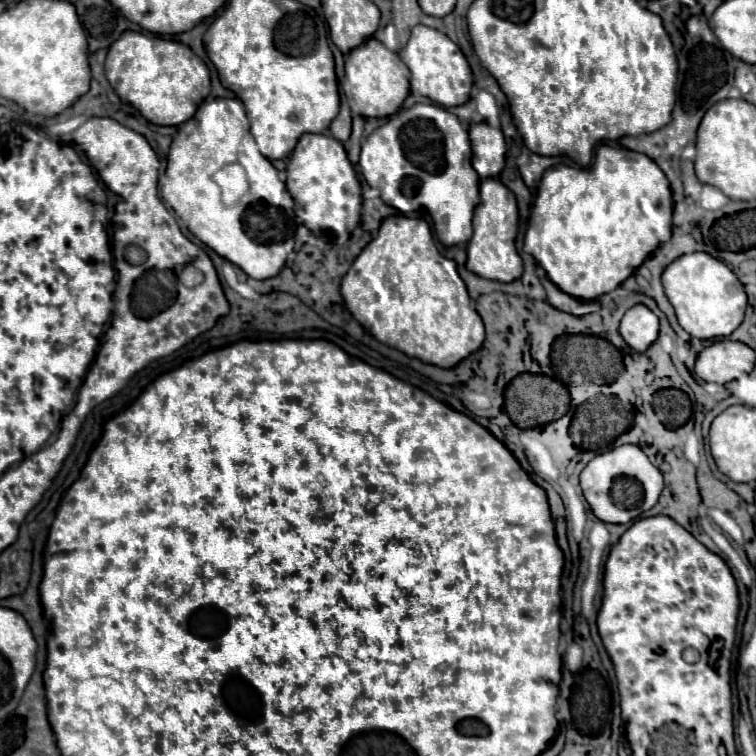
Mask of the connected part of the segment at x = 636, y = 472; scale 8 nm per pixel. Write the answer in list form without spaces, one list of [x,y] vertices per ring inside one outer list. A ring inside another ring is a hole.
[[[623,444],[597,454],[581,472],[581,488],[593,514],[603,522],[625,524],[655,506],[663,490],[663,474],[635,444]]]

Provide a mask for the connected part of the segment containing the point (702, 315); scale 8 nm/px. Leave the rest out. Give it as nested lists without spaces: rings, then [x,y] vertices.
[[[707,252],[685,254],[669,264],[663,272],[663,288],[675,308],[681,328],[699,340],[729,336],[745,318],[747,294],[743,284],[725,262],[709,256]]]

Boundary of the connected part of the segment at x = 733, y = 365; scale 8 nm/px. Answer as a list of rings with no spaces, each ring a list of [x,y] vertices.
[[[721,340],[707,346],[695,362],[695,372],[705,382],[727,384],[755,366],[755,352],[743,342]]]

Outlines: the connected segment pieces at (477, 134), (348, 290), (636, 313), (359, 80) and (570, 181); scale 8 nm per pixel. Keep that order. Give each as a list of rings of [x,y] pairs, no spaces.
[[[487,122],[473,124],[469,130],[473,142],[473,168],[479,172],[481,180],[497,176],[505,166],[505,138],[503,132],[491,128]]]
[[[403,214],[389,216],[375,240],[371,240],[363,252],[357,256],[349,272],[341,282],[341,294],[349,312],[359,320],[359,324],[373,334],[379,342],[405,352],[421,362],[435,364],[441,368],[453,368],[469,354],[477,352],[485,340],[485,330],[481,316],[471,308],[471,298],[463,280],[457,274],[457,264],[449,262],[439,254],[433,242],[429,224],[423,218],[407,218]]]
[[[637,304],[625,312],[619,332],[635,352],[645,352],[657,340],[659,318],[647,306]]]
[[[369,38],[365,44],[347,54],[345,76],[349,80],[349,84],[343,86],[347,100],[349,96],[353,96],[359,114],[365,118],[385,118],[395,114],[401,108],[403,100],[409,96],[409,68],[395,52],[387,50],[375,38]]]
[[[603,144],[597,148],[591,166],[575,168],[559,164],[543,174],[532,206],[523,251],[543,266],[549,280],[559,286],[559,290],[577,300],[589,302],[615,290],[621,282],[633,276],[660,242],[671,238],[672,215],[673,198],[663,170],[645,154]]]

